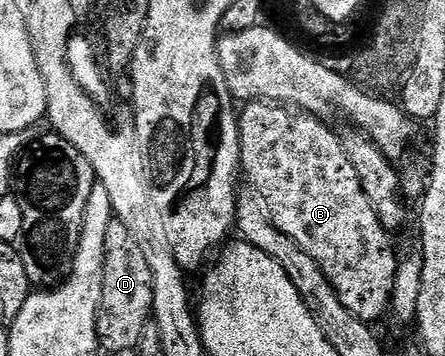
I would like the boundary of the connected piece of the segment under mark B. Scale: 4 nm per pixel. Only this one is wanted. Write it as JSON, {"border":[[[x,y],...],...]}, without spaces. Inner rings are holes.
{"border":[[[246,102],[239,111],[241,171],[244,182],[246,179],[249,182],[246,184],[265,202],[275,229],[291,237],[303,253],[308,253],[315,260],[315,265],[323,269],[339,301],[348,311],[355,313],[355,317],[364,323],[373,325],[376,319],[384,315],[386,318],[390,310],[399,255],[393,252],[390,232],[385,230],[379,217],[375,217],[375,209],[371,209],[371,201],[367,201],[363,185],[359,185],[355,165],[351,165],[347,153],[343,153],[341,135],[329,126],[328,122],[315,115],[307,115],[279,103]]]}

